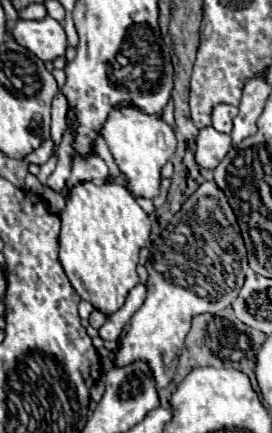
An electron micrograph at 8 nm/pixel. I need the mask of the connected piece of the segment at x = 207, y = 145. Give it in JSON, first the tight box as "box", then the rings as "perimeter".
{"box":[196,126,232,170],"perimeter":[[[206,126],[200,130],[196,138],[196,162],[202,168],[214,170],[224,160],[230,146],[232,146],[230,134],[222,134],[212,126]]]}

